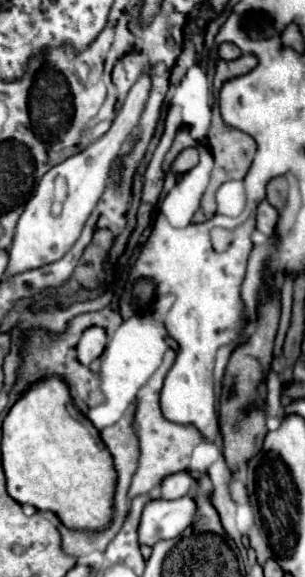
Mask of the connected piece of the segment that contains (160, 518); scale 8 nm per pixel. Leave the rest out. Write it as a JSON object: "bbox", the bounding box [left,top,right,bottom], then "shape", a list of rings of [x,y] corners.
{"bbox":[138,497,196,545],"shape":[[[192,497],[182,499],[154,499],[144,507],[138,537],[142,545],[154,545],[162,539],[178,537],[196,517],[196,503]]]}

